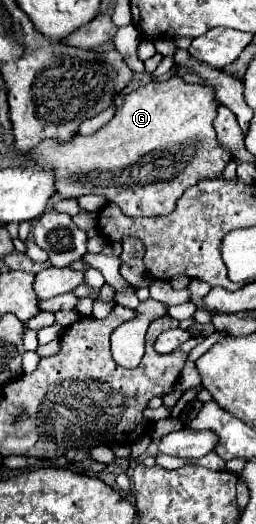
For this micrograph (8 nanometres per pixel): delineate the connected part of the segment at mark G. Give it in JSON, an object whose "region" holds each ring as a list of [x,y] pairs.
{"region":[[[172,76],[170,80],[166,82],[150,82],[134,92],[130,92],[128,96],[124,96],[124,104],[118,108],[116,116],[112,118],[112,122],[108,122],[106,126],[102,126],[98,132],[90,134],[90,136],[74,136],[70,142],[54,142],[54,140],[44,140],[32,154],[36,154],[36,164],[48,164],[54,168],[54,174],[56,174],[56,192],[62,196],[62,198],[78,198],[82,194],[102,194],[108,202],[116,204],[124,214],[128,216],[168,216],[172,212],[172,208],[176,208],[176,200],[184,194],[186,188],[198,184],[200,180],[204,178],[222,178],[222,172],[224,168],[228,166],[228,162],[232,160],[230,152],[226,148],[222,148],[222,144],[218,142],[216,138],[216,132],[214,132],[213,120],[217,114],[217,102],[215,100],[215,90],[210,86],[198,86],[198,84],[186,84],[182,78],[178,76]]]}

